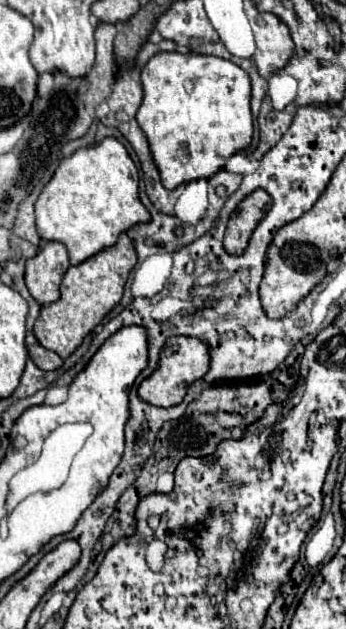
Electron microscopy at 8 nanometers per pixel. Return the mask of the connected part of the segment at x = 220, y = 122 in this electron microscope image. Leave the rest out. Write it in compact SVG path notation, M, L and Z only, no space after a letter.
M158 52L142 68L140 80L144 98L136 122L148 138L164 188L174 190L190 180L210 178L234 152L250 146L250 78L234 62L204 54Z

